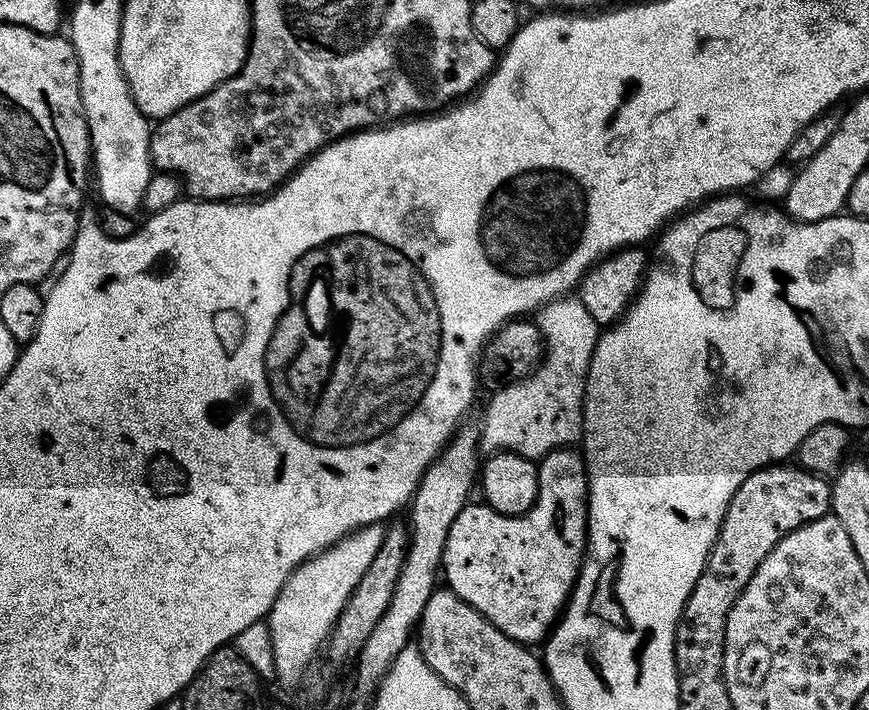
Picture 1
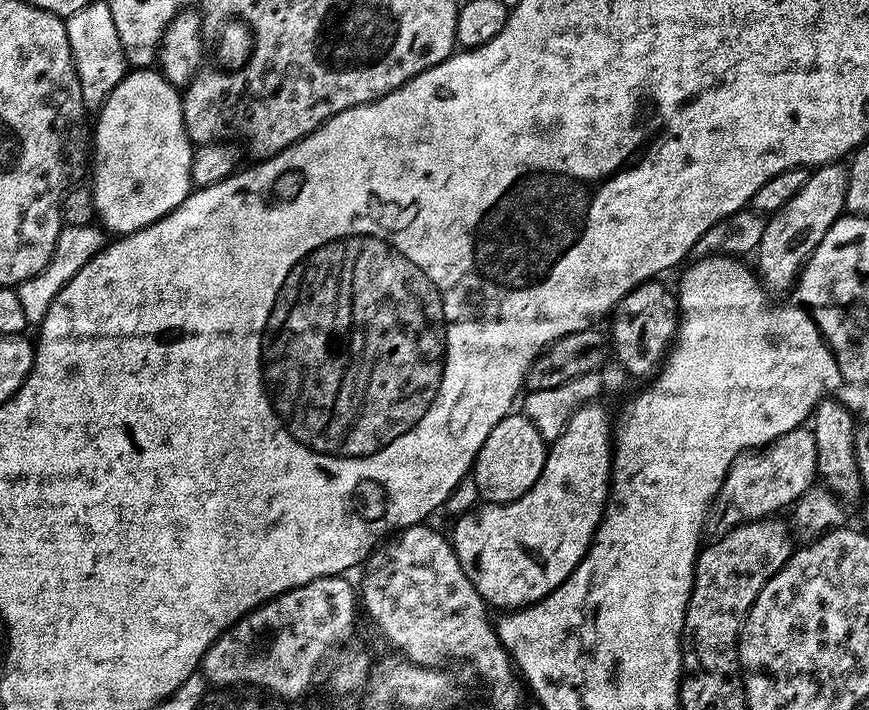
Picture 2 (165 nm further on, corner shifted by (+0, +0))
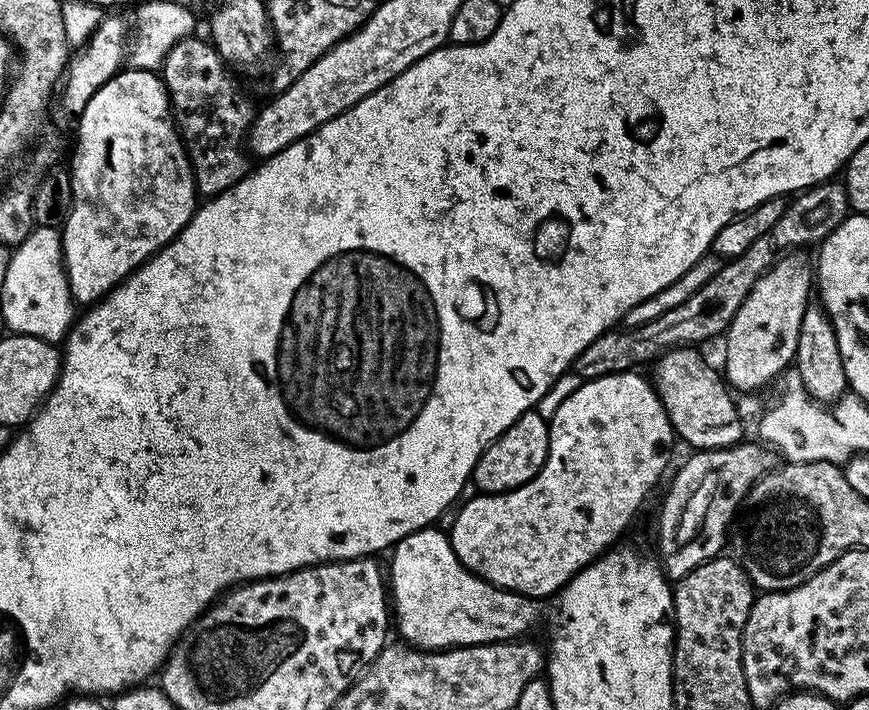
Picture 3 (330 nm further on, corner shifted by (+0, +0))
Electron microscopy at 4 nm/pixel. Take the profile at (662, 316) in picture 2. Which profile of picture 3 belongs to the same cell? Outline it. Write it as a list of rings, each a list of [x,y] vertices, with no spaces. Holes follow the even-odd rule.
[[[696,346],[672,348],[656,357],[654,367],[650,372],[656,392],[660,395],[662,406],[672,423],[672,431],[689,444],[689,449],[703,450],[705,448],[731,448],[745,439],[744,424],[740,421],[740,412],[736,409],[737,397],[730,391],[723,375],[716,372],[700,357],[701,349]]]

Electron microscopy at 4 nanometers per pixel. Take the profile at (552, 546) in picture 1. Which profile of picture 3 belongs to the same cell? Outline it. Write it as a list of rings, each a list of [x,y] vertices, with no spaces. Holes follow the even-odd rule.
[[[639,371],[606,374],[602,378],[594,378],[580,383],[578,390],[554,410],[552,419],[548,421],[548,457],[542,470],[530,482],[513,492],[497,492],[495,494],[477,494],[474,502],[466,502],[462,514],[458,514],[458,522],[454,522],[450,533],[454,554],[465,564],[472,573],[490,582],[495,588],[504,588],[508,592],[519,592],[521,596],[541,598],[559,593],[560,589],[576,576],[587,564],[592,563],[598,556],[604,555],[609,548],[617,543],[616,540],[628,528],[628,523],[636,516],[636,511],[644,504],[648,491],[660,480],[660,475],[668,468],[668,459],[672,456],[672,440],[674,433],[672,423],[660,401],[653,381],[647,375],[639,376]]]

